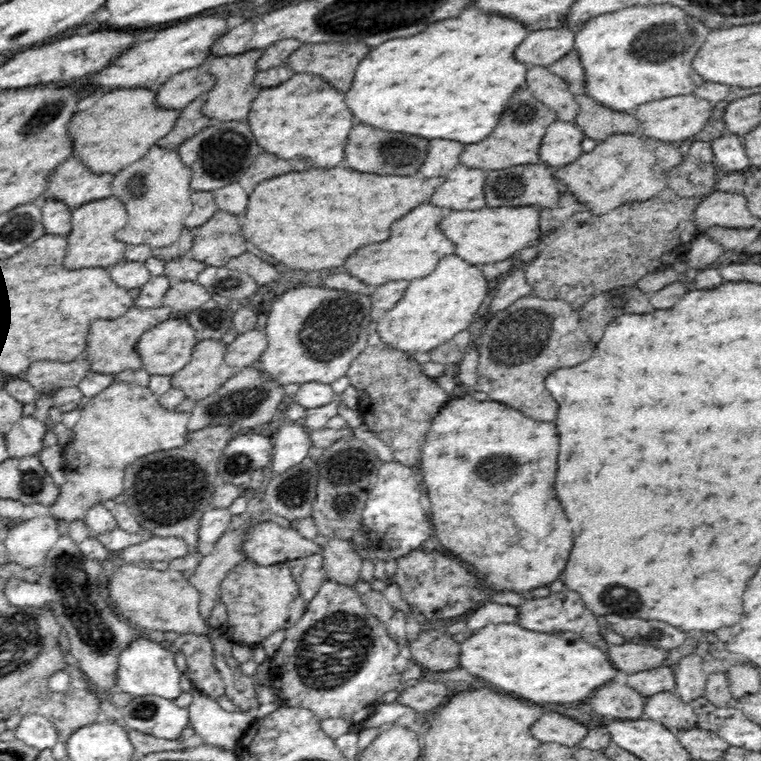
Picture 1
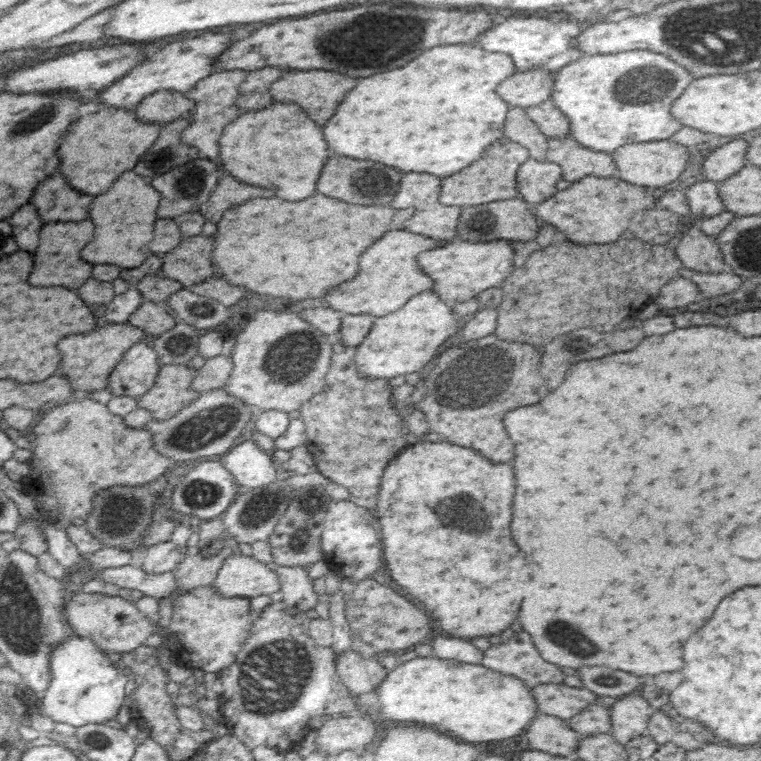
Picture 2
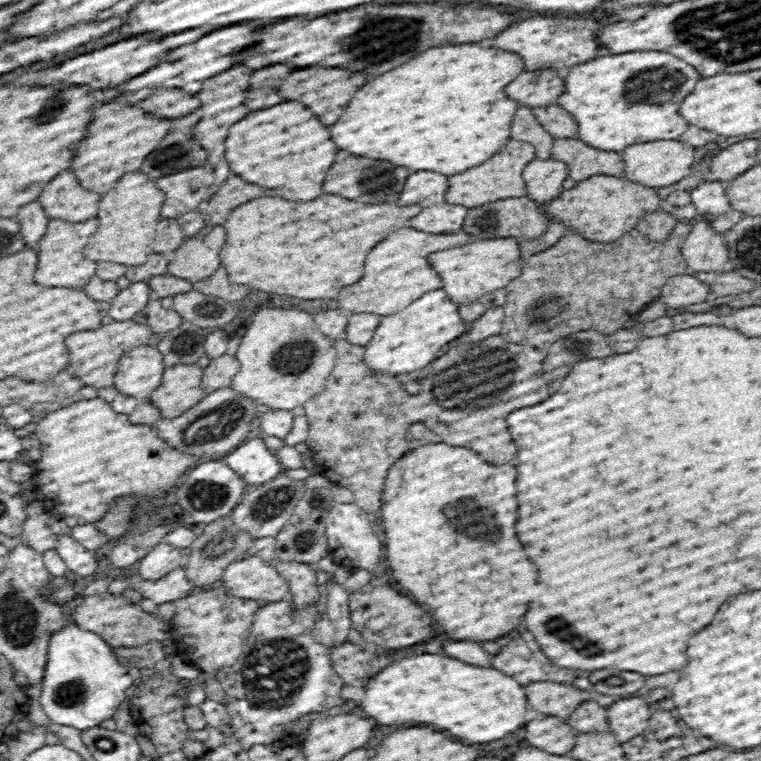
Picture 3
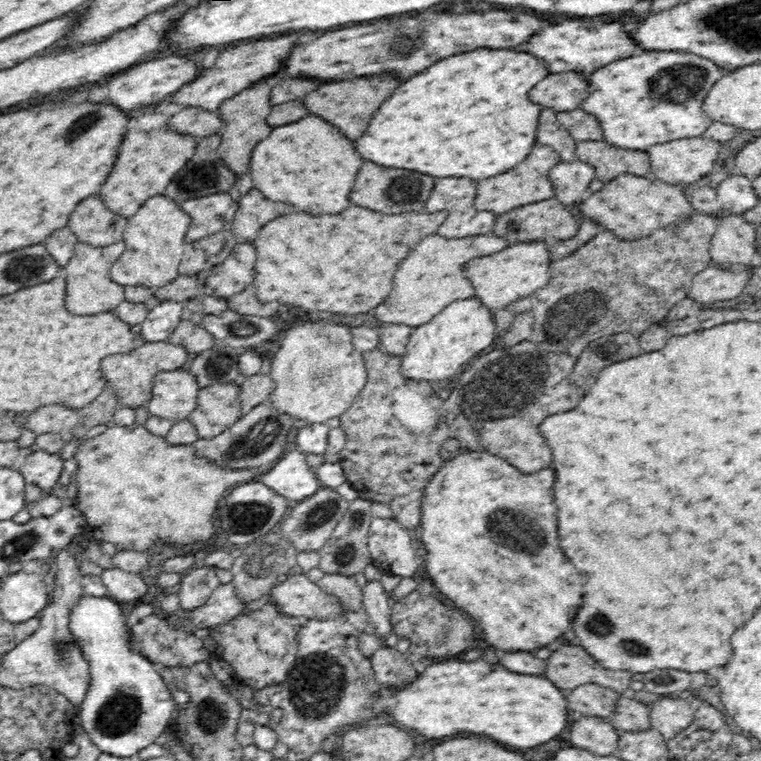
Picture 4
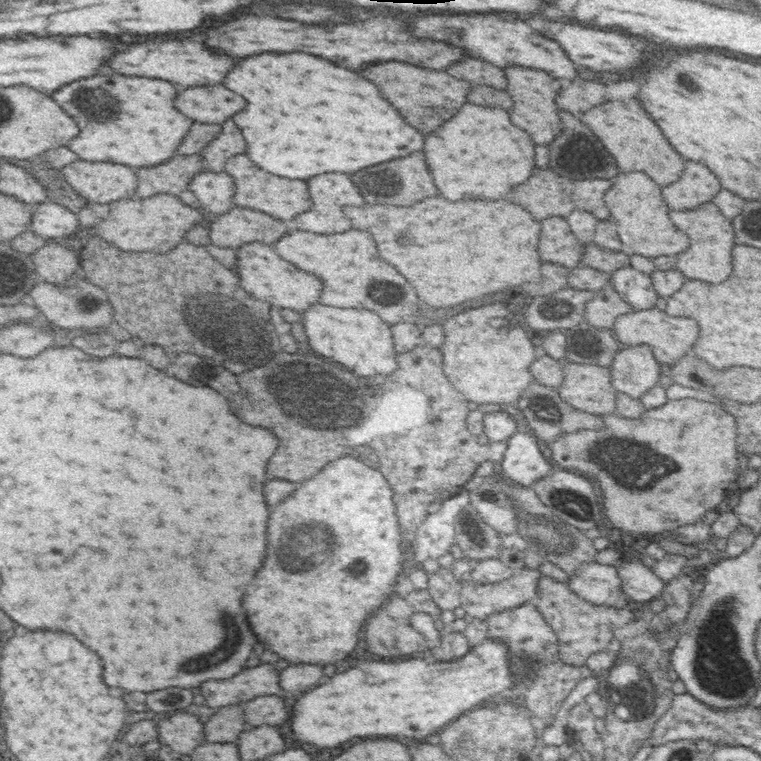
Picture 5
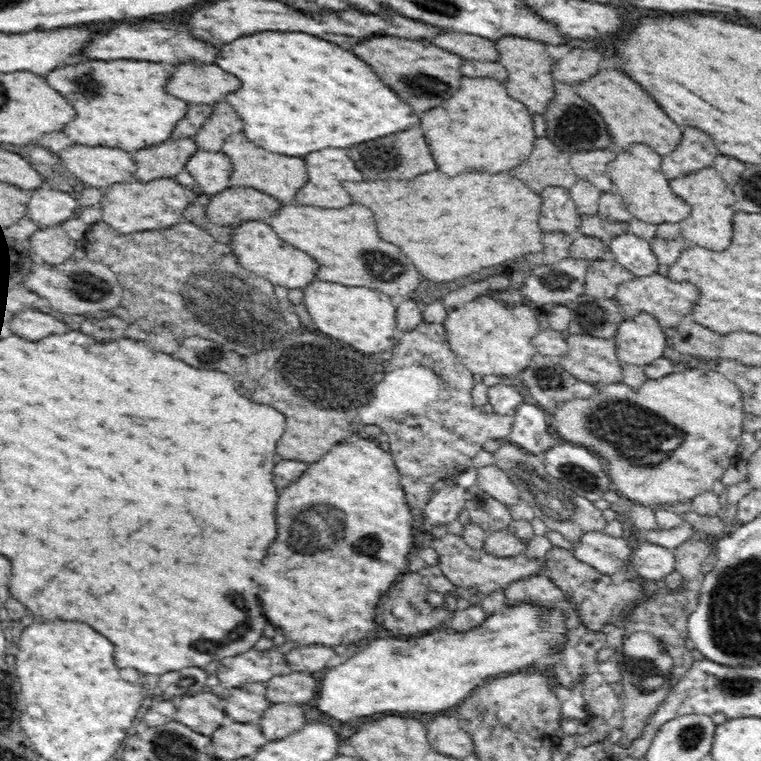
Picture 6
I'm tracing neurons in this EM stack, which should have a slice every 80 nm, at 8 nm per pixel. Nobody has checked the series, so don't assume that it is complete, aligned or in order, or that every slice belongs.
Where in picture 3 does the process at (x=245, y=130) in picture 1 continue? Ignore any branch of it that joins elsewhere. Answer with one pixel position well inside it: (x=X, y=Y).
(x=185, y=192)

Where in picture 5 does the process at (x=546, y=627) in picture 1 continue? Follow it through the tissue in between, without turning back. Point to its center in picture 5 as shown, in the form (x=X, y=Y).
(x=263, y=680)

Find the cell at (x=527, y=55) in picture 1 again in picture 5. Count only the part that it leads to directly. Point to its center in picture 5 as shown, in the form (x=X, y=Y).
(x=214, y=105)

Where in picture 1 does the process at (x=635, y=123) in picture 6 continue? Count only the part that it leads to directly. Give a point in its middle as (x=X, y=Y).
(x=119, y=130)

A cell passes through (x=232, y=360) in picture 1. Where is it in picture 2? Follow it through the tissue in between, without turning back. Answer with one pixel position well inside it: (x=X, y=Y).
(x=216, y=374)

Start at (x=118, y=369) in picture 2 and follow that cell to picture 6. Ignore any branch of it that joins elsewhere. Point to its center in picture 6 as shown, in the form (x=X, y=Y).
(x=638, y=341)

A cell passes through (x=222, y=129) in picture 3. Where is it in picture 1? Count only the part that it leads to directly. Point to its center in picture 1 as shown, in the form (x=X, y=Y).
(x=230, y=100)

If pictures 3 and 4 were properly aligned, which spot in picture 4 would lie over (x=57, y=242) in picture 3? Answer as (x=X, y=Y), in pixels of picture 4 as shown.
(x=80, y=270)

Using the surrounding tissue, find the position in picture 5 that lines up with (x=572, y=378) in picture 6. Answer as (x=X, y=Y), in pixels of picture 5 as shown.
(x=561, y=406)

